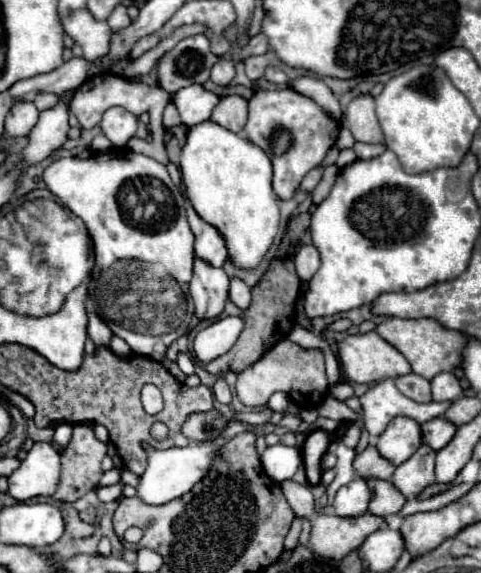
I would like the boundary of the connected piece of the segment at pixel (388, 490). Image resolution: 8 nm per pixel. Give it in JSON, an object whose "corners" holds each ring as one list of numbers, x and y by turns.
{"corners":[[369,479,367,481,371,489,371,501,369,501,369,513,375,513,377,517,389,517,397,515,399,509,405,505,405,497,389,483,389,481,379,481,379,479]]}

